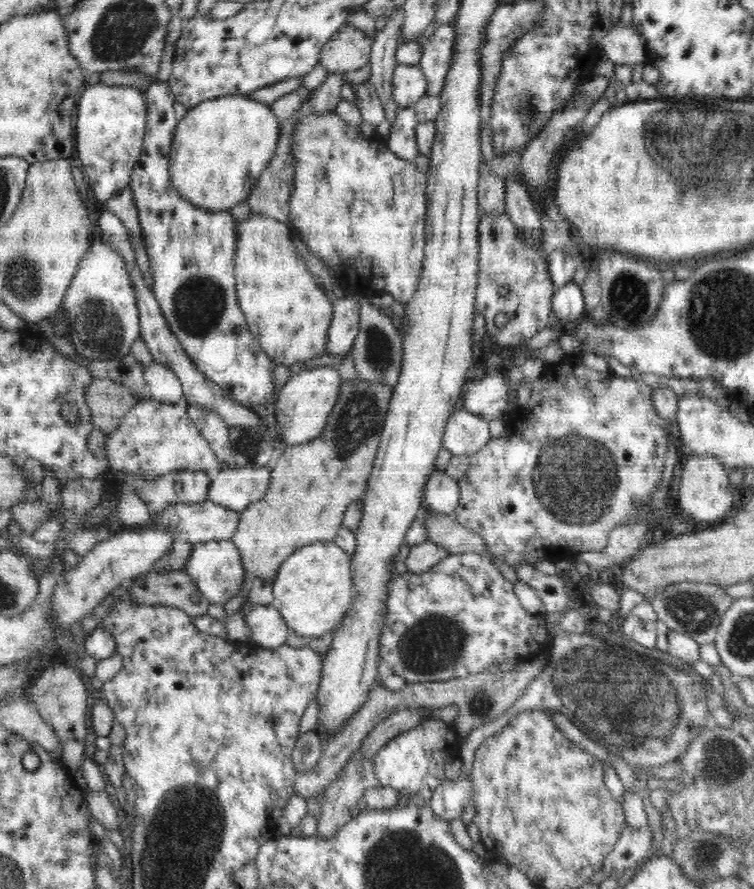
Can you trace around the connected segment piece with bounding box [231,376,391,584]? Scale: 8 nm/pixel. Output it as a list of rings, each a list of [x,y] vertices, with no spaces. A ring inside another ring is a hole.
[[[356,377],[355,382],[342,380],[339,395],[318,438],[301,445],[286,444],[283,453],[270,466],[271,482],[264,496],[240,512],[238,528],[231,538],[240,551],[242,565],[249,577],[260,577],[273,583],[280,565],[297,549],[310,543],[327,543],[343,527],[343,516],[349,504],[363,498],[374,466],[381,432],[391,402],[391,390],[384,382],[371,384]]]

